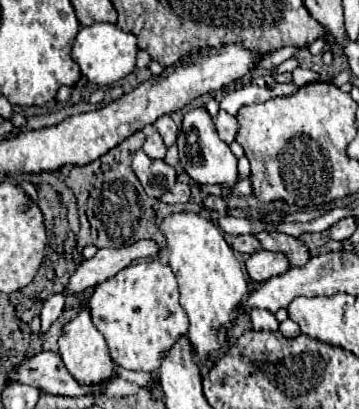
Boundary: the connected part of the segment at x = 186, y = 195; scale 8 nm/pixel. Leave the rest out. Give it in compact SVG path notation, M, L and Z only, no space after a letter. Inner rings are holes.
M180 181L174 185L174 189L166 191L166 193L160 197L160 201L168 203L168 205L174 205L174 203L186 203L188 199L190 199L190 187L184 185L184 183L180 183Z

